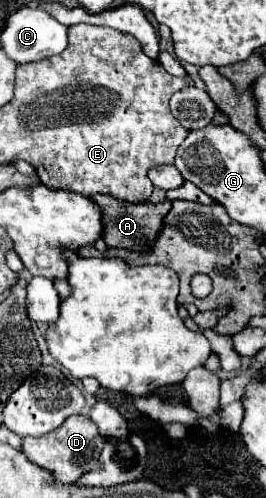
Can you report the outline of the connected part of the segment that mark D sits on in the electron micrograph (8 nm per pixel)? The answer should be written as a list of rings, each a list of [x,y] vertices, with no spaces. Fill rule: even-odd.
[[[68,416],[62,422],[62,426],[58,426],[56,430],[40,438],[30,438],[30,436],[24,438],[22,450],[30,458],[30,462],[54,472],[54,476],[60,482],[76,482],[82,474],[90,470],[92,464],[96,464],[104,444],[106,444],[106,438],[102,438],[102,434],[98,432],[98,428],[88,416]]]

